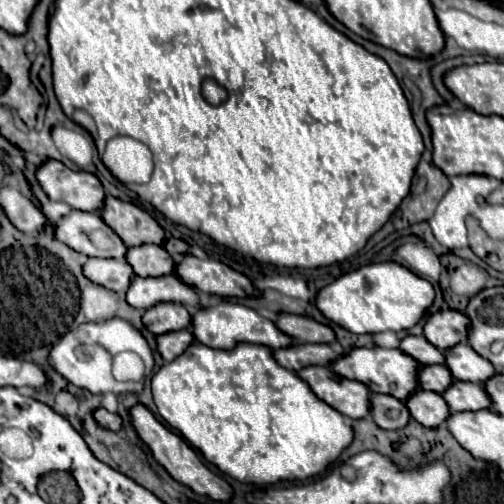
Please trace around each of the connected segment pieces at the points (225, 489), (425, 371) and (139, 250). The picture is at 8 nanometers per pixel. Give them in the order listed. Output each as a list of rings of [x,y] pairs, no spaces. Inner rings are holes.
[[[136,403],[136,405],[132,405],[132,407],[128,409],[128,413],[130,413],[130,421],[132,421],[132,425],[134,425],[138,437],[150,447],[154,459],[156,459],[176,481],[188,485],[194,493],[206,495],[206,497],[210,497],[210,499],[214,499],[214,501],[228,501],[228,499],[230,499],[232,487],[230,487],[220,475],[212,473],[212,471],[200,461],[200,457],[196,455],[196,451],[194,451],[180,435],[176,435],[174,431],[170,431],[168,427],[164,427],[164,425],[152,415],[152,411],[150,411],[148,407],[144,407],[142,403]]]
[[[422,365],[418,369],[418,385],[420,389],[442,393],[452,383],[452,375],[444,365]]]
[[[138,245],[128,247],[126,261],[138,277],[160,277],[174,273],[174,259],[162,245]]]

